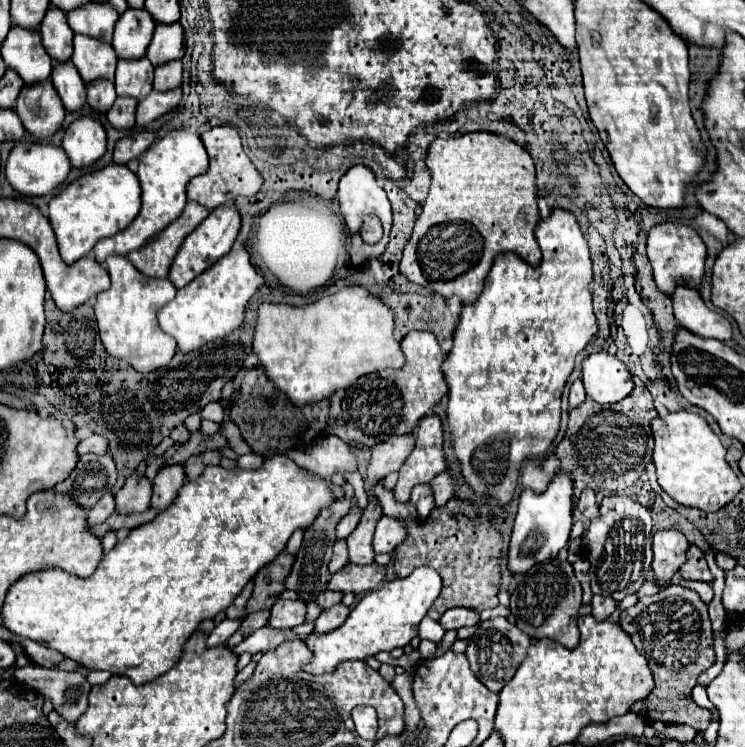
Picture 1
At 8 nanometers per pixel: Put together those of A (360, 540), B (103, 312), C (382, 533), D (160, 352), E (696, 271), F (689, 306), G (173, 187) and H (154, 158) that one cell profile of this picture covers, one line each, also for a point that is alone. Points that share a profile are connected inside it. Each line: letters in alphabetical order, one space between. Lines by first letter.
A
B D
C
E
F
G H

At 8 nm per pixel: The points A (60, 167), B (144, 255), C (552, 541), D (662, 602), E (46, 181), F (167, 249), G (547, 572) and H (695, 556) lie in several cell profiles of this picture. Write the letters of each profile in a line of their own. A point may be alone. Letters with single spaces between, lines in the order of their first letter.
A E
B F
C
D
G
H

